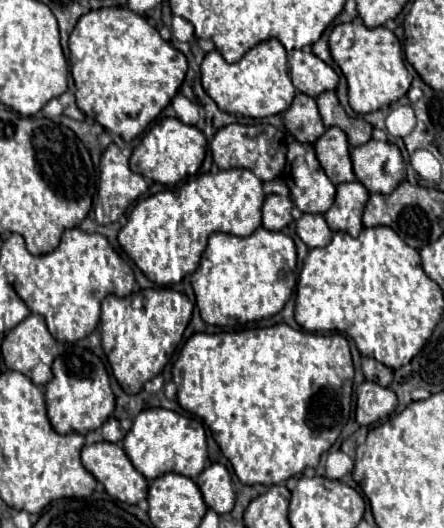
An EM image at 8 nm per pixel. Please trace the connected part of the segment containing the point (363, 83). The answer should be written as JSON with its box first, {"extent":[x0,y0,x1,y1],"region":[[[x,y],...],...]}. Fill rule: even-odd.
{"extent":[329,20,411,114],"region":[[[359,20],[339,24],[329,34],[329,50],[331,50],[333,60],[339,64],[339,68],[343,70],[347,78],[349,104],[355,112],[359,114],[375,112],[391,102],[397,102],[401,96],[407,94],[411,76],[403,62],[401,42],[385,26],[367,28]]]}

